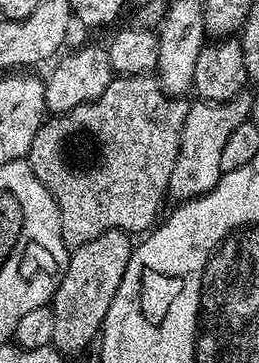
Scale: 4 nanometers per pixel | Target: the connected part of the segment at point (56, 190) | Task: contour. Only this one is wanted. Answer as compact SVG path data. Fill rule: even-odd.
M124 74L112 77L109 88L105 88L97 100L44 121L37 136L33 136L26 161L31 163L37 180L49 188L57 204L61 236L68 248L85 244L101 236L101 232L125 230L132 236L139 236L156 225L159 209L169 198L169 180L181 148L182 128L189 107L183 101L182 97L166 94L158 77Z

